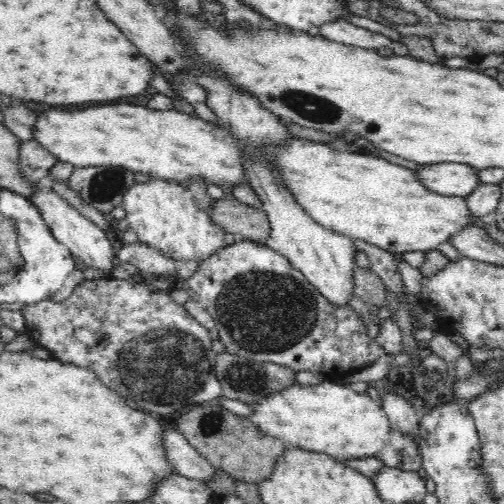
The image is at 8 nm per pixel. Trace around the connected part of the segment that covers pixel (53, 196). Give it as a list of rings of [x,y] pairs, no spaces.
[[[47,181],[34,184],[34,196],[30,200],[60,245],[66,246],[74,257],[78,256],[84,267],[99,268],[107,272],[107,276],[110,277],[114,266],[116,266],[114,259],[117,258],[117,245],[110,241],[108,233],[86,219],[79,210],[70,206],[62,196],[53,190]]]

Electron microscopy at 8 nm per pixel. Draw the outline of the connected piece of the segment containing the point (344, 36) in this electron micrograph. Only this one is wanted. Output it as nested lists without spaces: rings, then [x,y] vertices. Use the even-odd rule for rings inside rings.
[[[344,19],[333,20],[324,23],[319,30],[320,35],[326,38],[364,49],[378,50],[381,46],[392,48],[393,54],[398,56],[408,55],[407,46],[399,41],[392,41],[390,38],[380,34],[373,33],[366,28],[356,26]]]

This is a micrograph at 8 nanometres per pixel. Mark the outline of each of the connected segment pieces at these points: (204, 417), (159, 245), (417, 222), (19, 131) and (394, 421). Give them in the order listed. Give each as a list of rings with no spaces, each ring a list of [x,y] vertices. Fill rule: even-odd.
[[[218,403],[196,405],[177,420],[177,431],[206,458],[216,472],[226,473],[237,482],[258,484],[274,470],[277,458],[285,449],[284,441],[264,436],[249,417],[238,416]]]
[[[152,177],[148,182],[142,184],[134,184],[123,197],[123,208],[126,210],[125,219],[129,222],[128,226],[138,236],[138,241],[157,249],[162,255],[174,260],[196,260],[198,262],[210,258],[220,248],[223,248],[225,234],[227,233],[223,228],[214,224],[210,219],[208,212],[212,210],[212,199],[207,193],[206,189],[209,185],[216,185],[216,183],[206,183],[206,180],[187,181],[184,183],[170,182],[157,177]]]
[[[296,136],[290,137],[281,147],[276,147],[273,151],[266,153],[266,151],[261,152],[261,158],[267,160],[267,162],[273,162],[277,166],[280,175],[282,175],[282,180],[284,180],[284,187],[290,191],[290,194],[294,195],[296,198],[296,203],[314,219],[320,226],[328,230],[333,230],[338,234],[344,234],[345,236],[351,237],[352,239],[361,239],[369,244],[378,246],[380,249],[386,250],[394,254],[404,254],[407,252],[423,251],[428,252],[428,250],[437,250],[438,246],[444,242],[448,242],[455,232],[458,232],[462,227],[475,226],[472,223],[472,211],[468,209],[466,205],[466,200],[464,197],[452,197],[443,196],[432,192],[426,187],[420,185],[420,180],[416,177],[415,170],[402,167],[400,165],[392,164],[386,159],[381,157],[374,157],[366,153],[356,153],[348,151],[336,150],[330,145],[326,145],[324,142],[316,142],[314,140],[300,139]]]
[[[11,99],[9,106],[4,108],[3,115],[3,125],[15,134],[18,140],[34,139],[34,124],[36,124],[38,114],[27,108],[22,100]]]
[[[380,394],[383,411],[388,417],[391,430],[397,430],[406,436],[419,438],[420,416],[415,408],[403,397],[397,394]]]

